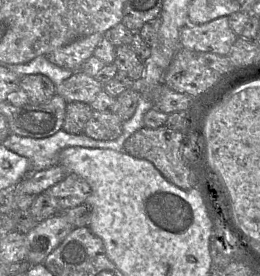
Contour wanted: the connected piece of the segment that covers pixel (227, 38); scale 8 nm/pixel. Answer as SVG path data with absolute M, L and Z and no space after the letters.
M221 16L204 24L187 23L180 31L180 48L227 56L237 38L228 16Z

